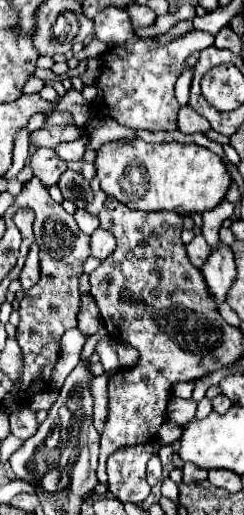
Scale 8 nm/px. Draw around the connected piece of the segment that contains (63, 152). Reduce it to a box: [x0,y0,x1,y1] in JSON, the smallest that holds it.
[56,130,88,161]

